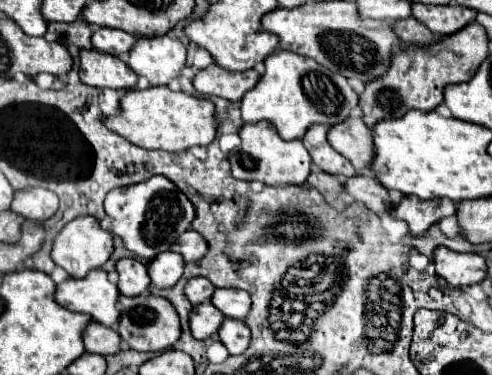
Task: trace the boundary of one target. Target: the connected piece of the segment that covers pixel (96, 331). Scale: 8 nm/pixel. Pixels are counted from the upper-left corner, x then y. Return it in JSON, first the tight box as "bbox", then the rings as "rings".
{"bbox":[83,321,121,355],"rings":[[[89,321],[83,331],[83,345],[87,353],[113,355],[121,351],[121,337],[111,327],[99,325],[97,321]]]}

